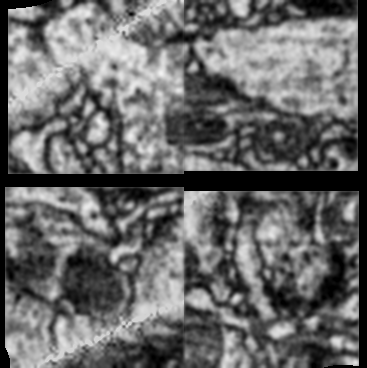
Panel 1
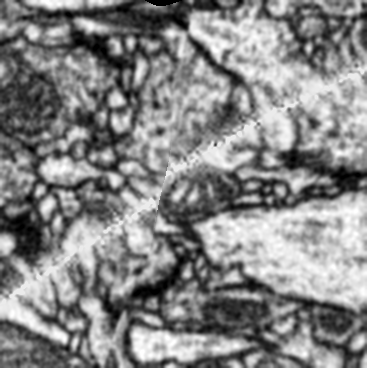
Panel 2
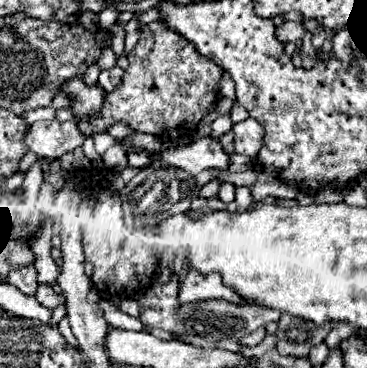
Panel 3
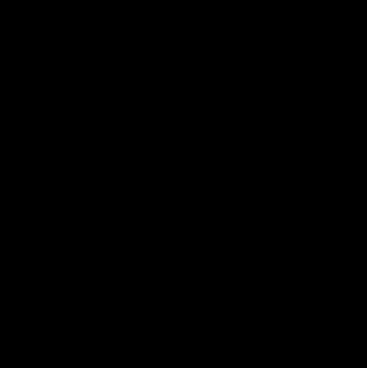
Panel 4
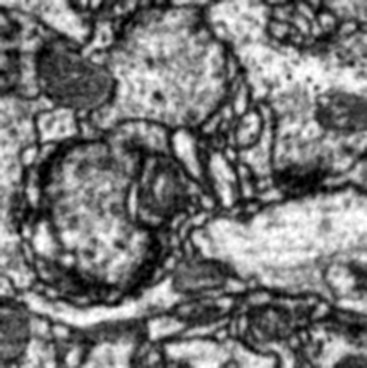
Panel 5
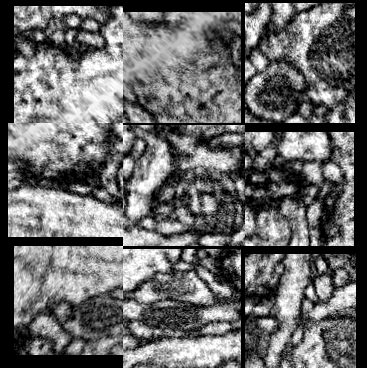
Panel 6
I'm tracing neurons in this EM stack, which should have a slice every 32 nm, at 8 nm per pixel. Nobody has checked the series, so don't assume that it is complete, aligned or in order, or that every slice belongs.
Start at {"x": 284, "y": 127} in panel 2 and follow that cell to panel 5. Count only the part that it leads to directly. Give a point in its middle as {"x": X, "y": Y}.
{"x": 248, "y": 129}

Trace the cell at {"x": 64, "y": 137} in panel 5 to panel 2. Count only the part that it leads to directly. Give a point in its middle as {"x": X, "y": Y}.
{"x": 58, "y": 170}

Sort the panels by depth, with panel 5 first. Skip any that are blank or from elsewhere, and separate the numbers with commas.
5, 1, 6, 3, 2

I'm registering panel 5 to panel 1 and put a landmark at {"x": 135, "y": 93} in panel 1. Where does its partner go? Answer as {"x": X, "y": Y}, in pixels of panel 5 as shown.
{"x": 287, "y": 86}

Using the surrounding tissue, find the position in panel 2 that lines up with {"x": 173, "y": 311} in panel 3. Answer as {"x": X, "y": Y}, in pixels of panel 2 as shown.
{"x": 194, "y": 304}

